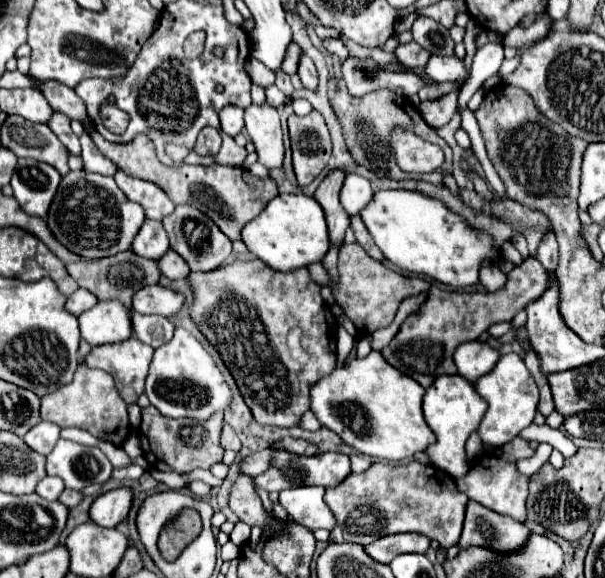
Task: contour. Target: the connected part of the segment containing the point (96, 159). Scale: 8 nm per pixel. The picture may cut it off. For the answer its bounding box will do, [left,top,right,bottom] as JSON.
[81,133,117,175]

